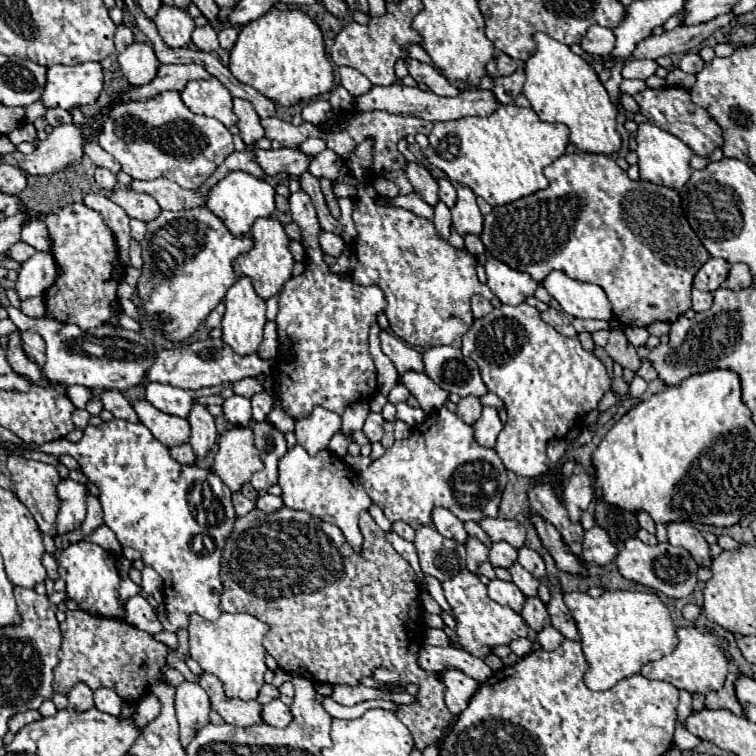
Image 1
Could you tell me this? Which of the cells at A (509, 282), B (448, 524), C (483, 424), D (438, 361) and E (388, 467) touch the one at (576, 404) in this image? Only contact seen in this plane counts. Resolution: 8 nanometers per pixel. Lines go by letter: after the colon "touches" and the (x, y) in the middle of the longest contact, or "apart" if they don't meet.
A: touches (513, 304)
B: apart
C: touches (497, 435)
D: touches (477, 367)
E: touches (500, 458)

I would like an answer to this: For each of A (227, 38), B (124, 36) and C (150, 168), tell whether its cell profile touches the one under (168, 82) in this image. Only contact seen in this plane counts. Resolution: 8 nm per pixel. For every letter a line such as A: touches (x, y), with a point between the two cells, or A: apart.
A: apart
B: apart
C: touches (147, 98)

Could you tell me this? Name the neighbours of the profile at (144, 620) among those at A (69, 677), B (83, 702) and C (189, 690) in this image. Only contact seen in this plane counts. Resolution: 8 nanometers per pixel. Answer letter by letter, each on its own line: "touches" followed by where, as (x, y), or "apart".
A: touches (138, 628)
B: apart
C: apart

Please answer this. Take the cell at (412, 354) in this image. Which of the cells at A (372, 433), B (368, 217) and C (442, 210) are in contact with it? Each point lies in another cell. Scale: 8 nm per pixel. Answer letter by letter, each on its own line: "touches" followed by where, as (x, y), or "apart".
A: apart
B: touches (401, 339)
C: apart

